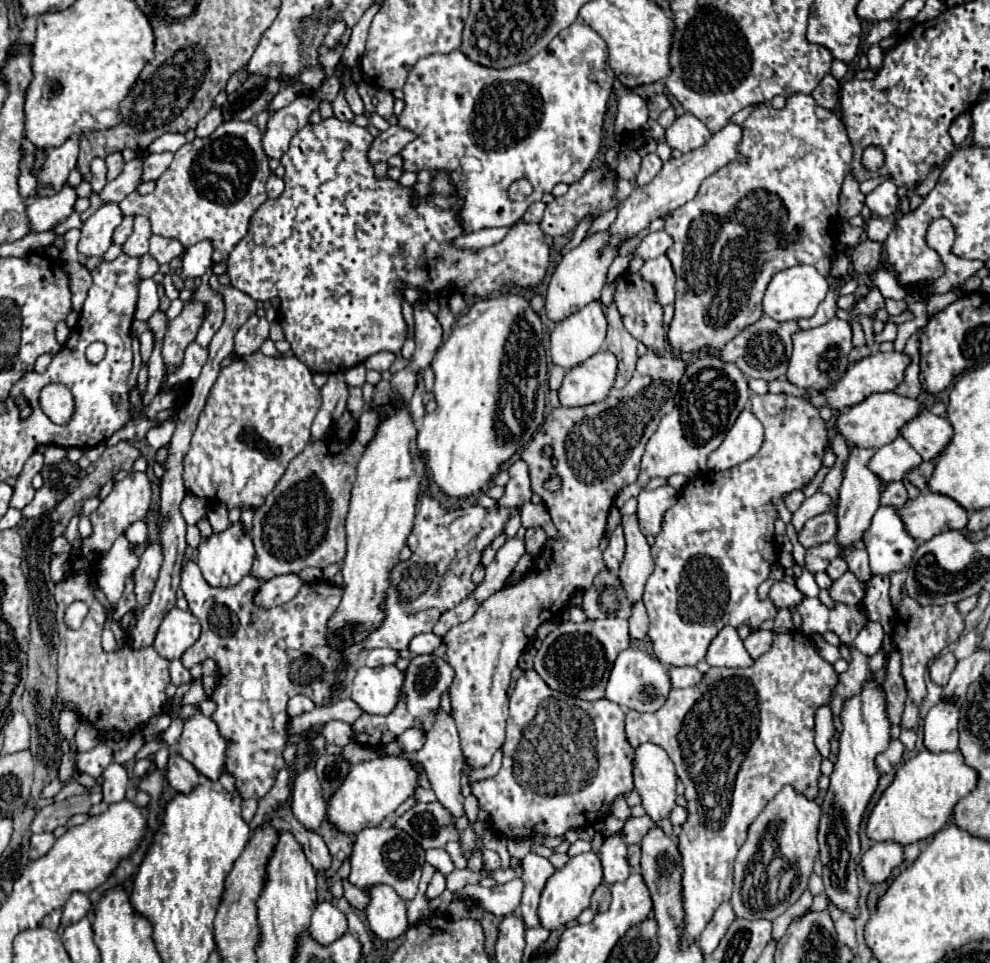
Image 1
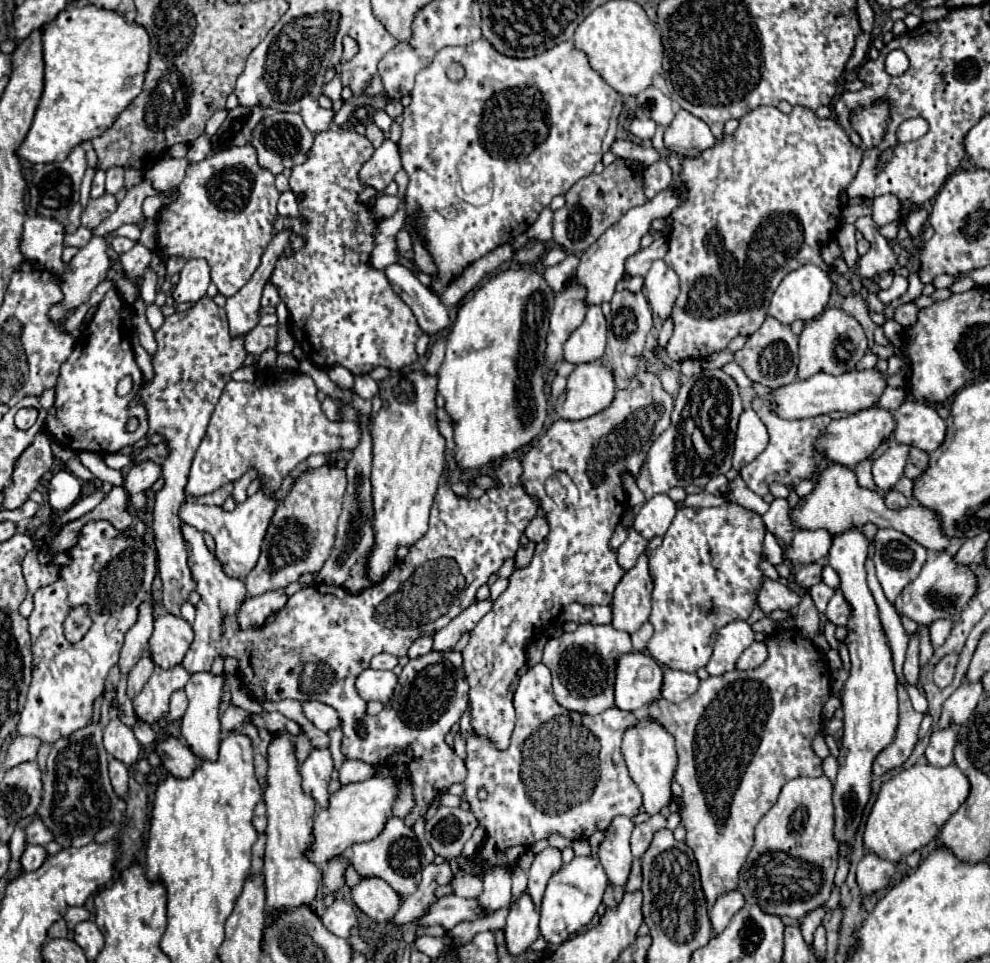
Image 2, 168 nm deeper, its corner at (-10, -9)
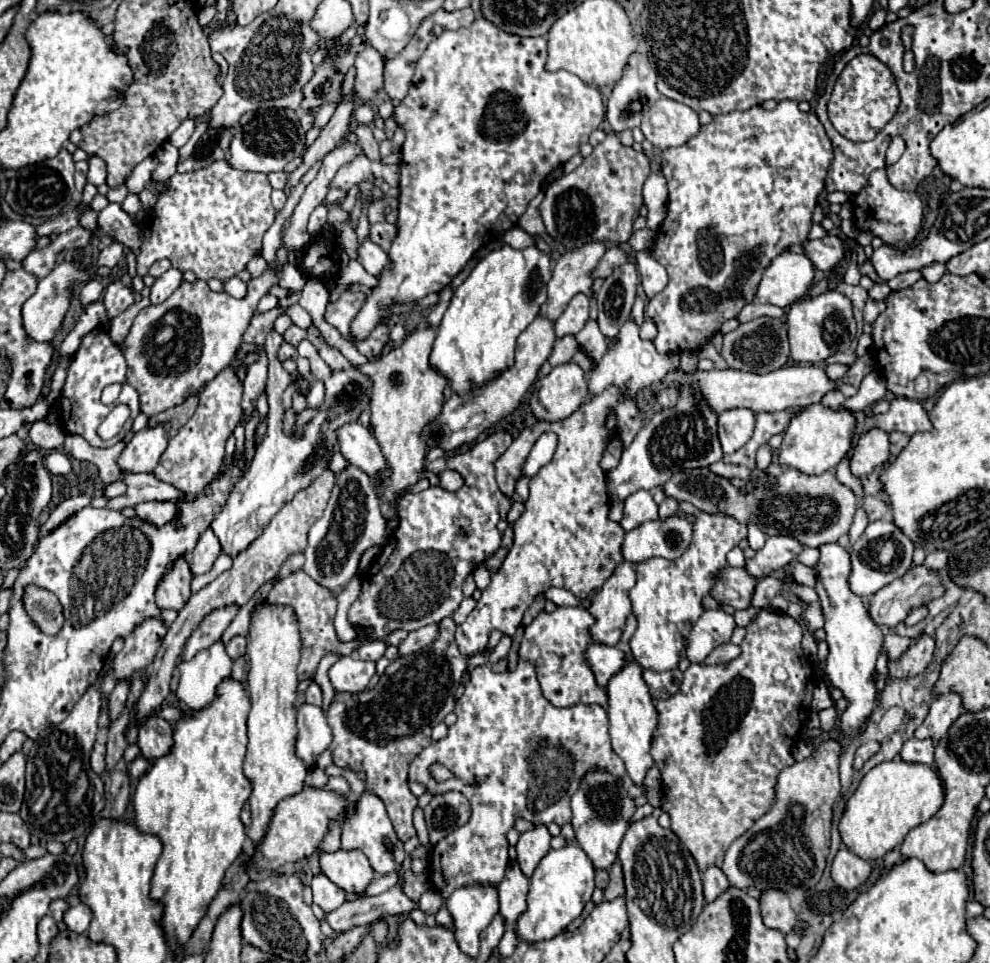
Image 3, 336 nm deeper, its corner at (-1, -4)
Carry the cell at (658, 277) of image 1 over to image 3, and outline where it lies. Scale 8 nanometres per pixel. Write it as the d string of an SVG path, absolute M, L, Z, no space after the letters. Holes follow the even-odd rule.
M640 251L636 255L636 263L638 263L638 271L642 277L642 287L644 293L648 295L648 299L652 299L654 295L658 295L666 283L668 283L668 275L666 269L648 253L648 251Z

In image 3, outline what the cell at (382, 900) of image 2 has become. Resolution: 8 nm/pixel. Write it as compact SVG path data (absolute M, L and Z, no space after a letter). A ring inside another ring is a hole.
M320 851L320 867L324 875L346 893L362 893L374 877L374 869L362 851Z

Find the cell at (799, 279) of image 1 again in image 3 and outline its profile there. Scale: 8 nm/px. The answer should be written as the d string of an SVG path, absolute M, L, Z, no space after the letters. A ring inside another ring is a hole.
M784 251L764 269L756 301L788 307L804 297L806 289L812 285L812 279L814 267L810 267L810 261L802 253Z

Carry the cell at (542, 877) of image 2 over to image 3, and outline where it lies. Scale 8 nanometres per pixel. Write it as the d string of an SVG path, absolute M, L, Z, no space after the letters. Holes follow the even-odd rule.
M534 825L534 829L520 833L516 851L518 851L518 863L526 877L532 875L534 867L540 863L540 859L550 851L550 839L546 825Z

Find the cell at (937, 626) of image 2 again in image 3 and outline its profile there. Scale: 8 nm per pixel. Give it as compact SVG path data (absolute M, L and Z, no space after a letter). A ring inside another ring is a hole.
M888 633L884 635L884 643L882 643L882 653L888 657L898 657L902 655L902 651L906 651L906 647L912 643L912 639L908 637L900 637L896 633Z

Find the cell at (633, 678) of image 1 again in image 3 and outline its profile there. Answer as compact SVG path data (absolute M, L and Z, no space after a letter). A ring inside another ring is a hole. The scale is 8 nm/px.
M594 643L594 645L588 645L588 649L584 651L584 659L594 673L596 683L600 687L606 687L610 675L614 675L614 671L622 667L622 659L626 659L626 653L620 651L618 647L606 647L606 645Z

